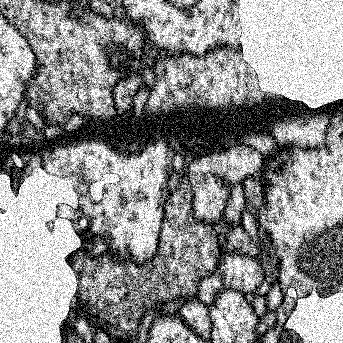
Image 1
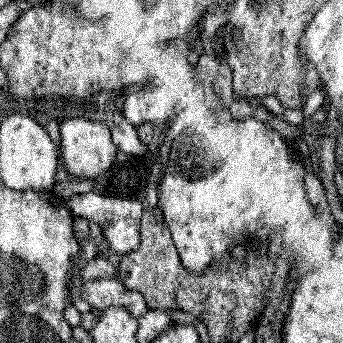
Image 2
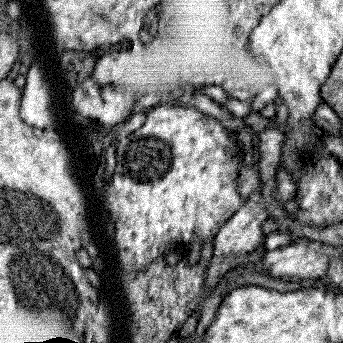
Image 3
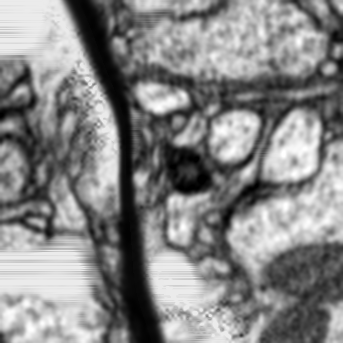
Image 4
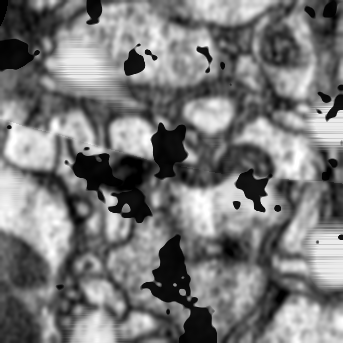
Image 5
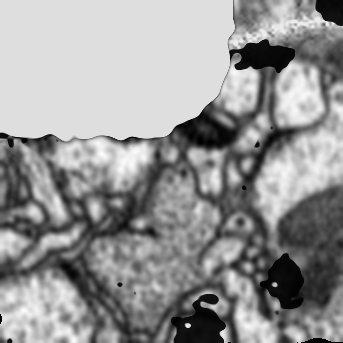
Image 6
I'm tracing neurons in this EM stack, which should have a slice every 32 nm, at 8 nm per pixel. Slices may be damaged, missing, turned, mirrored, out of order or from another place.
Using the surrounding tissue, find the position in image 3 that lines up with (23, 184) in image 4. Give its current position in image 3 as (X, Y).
(302, 202)

